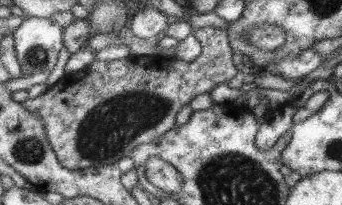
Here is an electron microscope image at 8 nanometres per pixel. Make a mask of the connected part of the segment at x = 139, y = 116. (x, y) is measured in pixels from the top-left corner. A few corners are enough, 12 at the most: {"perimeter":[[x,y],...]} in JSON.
{"perimeter":[[225,30],[193,60],[94,60],[23,105],[67,169],[117,164],[240,74]]}

